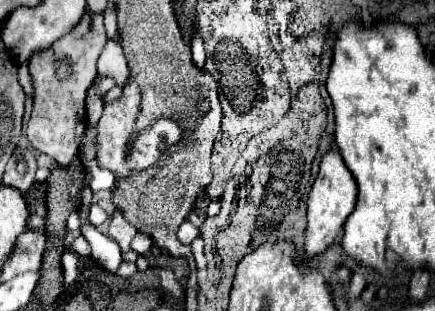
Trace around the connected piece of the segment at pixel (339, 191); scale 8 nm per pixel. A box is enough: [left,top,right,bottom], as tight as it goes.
[305,150,357,260]

